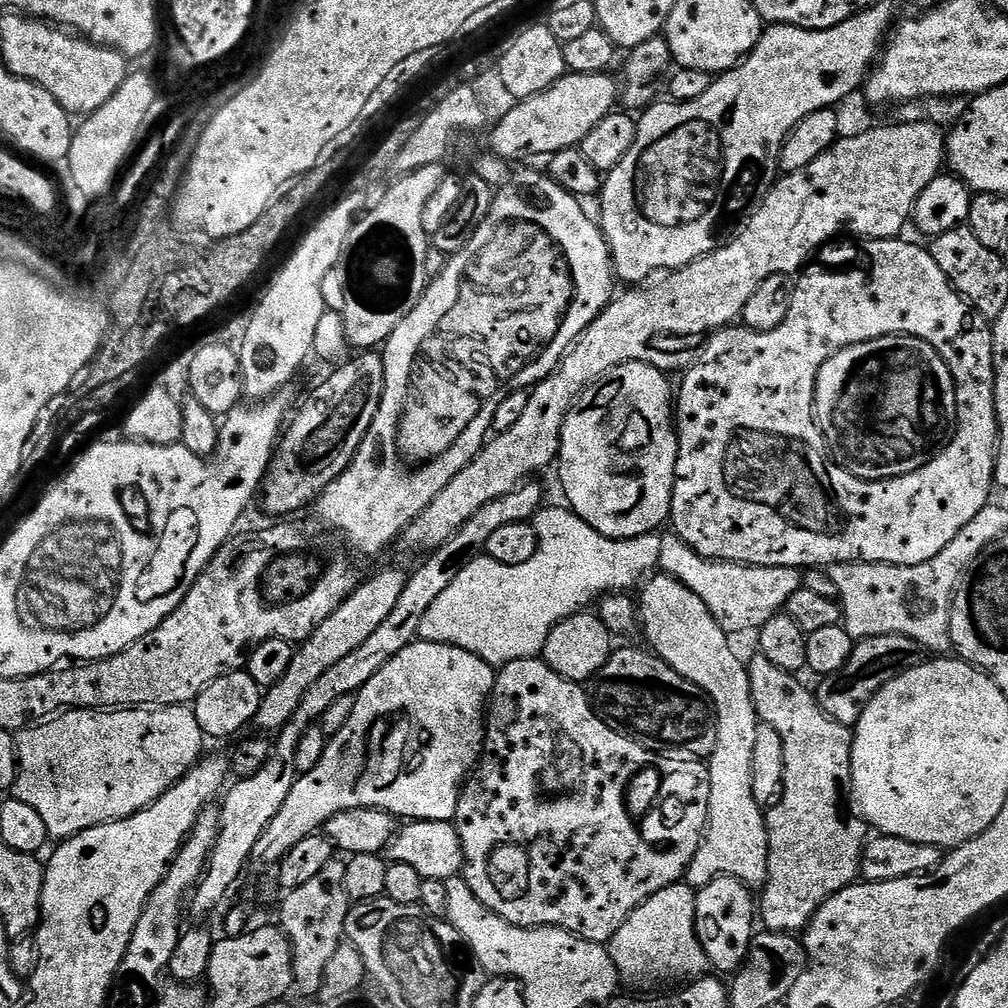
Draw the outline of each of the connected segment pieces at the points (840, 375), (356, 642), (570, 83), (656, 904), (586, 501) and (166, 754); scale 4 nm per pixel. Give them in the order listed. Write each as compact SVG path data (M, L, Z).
M883 336L844 348L824 363L816 379L812 411L836 463L863 480L889 480L918 470L948 443L956 427L956 387L932 344L913 336Z
M384 572L365 584L364 581L359 583L355 591L346 598L346 602L342 602L342 606L338 606L338 610L334 610L334 614L330 614L330 618L326 618L326 622L322 622L318 630L314 630L309 640L303 641L293 651L290 670L286 670L286 674L273 688L263 693L254 721L255 727L273 730L284 728L286 722L290 722L294 710L298 710L298 704L302 702L306 690L310 690L310 686L314 686L314 682L318 682L318 678L322 678L322 674L330 670L330 666L342 662L342 658L346 658L350 650L358 650L358 646L362 646L362 642L366 642L366 638L370 638L370 634L374 634L374 630L378 630L378 626L382 626L386 618L390 618L390 610L394 610L400 596L400 588L392 588L395 580L394 573Z
M608 72L566 74L542 94L516 101L510 114L495 121L491 151L506 161L516 162L527 156L547 158L553 152L577 147L617 107L618 84L610 77Z
M681 882L679 884L671 884L666 886L662 890L658 890L658 894L654 894L650 899L646 901L642 906L638 906L630 914L630 918L626 918L626 922L622 922L622 926L618 926L618 934L614 934L612 939L608 941L606 947L610 958L614 962L614 966L620 971L620 979L625 985L629 984L629 989L632 990L644 990L640 988L656 988L659 984L676 984L672 986L680 986L685 982L691 982L693 980L701 979L710 972L710 965L708 962L708 955L702 950L702 946L698 942L696 937L696 892L693 889L688 889L687 883Z
M624 364L615 368L602 377L601 380L586 389L580 395L579 400L572 405L568 412L566 422L562 426L562 464L564 460L564 496L567 507L577 512L581 518L598 534L615 540L629 540L635 536L641 536L647 532L657 531L660 523L669 519L672 510L672 487L676 481L676 459L678 458L678 442L676 441L676 430L674 427L674 388L668 384L648 384L650 369L646 364Z
M173 704L167 708L122 708L119 710L65 710L42 724L29 726L16 740L15 799L38 810L53 841L69 840L82 830L124 820L150 806L170 786L199 764L206 737L191 707Z

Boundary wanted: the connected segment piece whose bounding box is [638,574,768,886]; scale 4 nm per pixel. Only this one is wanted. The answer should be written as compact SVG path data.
M656 574L639 589L639 592L639 627L642 629L642 636L644 632L645 638L648 639L647 647L661 660L665 660L675 672L682 674L682 678L694 682L702 691L708 693L712 705L716 708L716 745L706 760L710 774L708 827L694 862L690 862L687 879L707 882L719 876L733 876L749 886L762 886L768 880L768 826L765 809L758 802L754 802L752 789L754 734L758 717L752 701L745 661L736 657L736 652L728 641L731 640L729 633L718 626L706 602L702 602L702 598L698 598L698 594L694 594L694 590L690 590L682 582L678 582L672 576Z

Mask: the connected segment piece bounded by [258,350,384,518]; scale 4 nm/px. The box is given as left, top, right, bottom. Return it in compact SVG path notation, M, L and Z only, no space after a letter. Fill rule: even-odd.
M368 350L363 354L353 355L347 362L341 363L337 372L332 372L312 392L312 400L308 400L300 408L300 413L283 429L279 437L275 456L269 464L264 476L263 487L258 493L258 504L272 518L288 518L291 512L299 508L315 505L316 500L343 474L362 446L370 426L380 409L380 395L384 392L384 358L379 351Z

